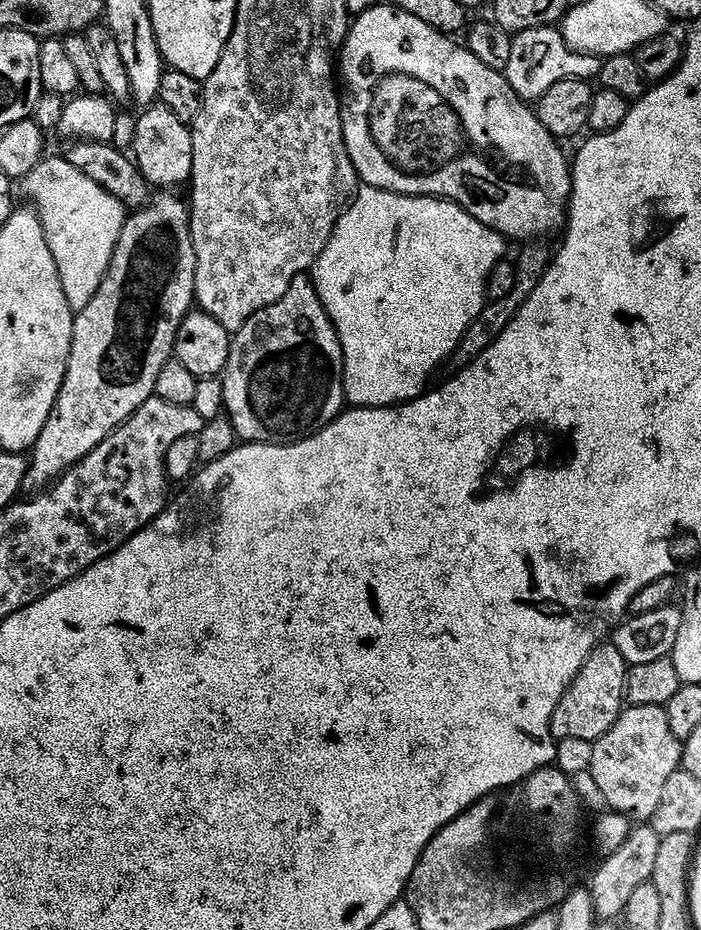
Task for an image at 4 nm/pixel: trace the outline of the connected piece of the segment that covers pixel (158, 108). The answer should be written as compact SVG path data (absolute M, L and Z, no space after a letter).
M157 102L139 113L134 137L134 160L149 185L168 190L173 187L171 184L189 183L192 175L192 134L193 129L162 102Z

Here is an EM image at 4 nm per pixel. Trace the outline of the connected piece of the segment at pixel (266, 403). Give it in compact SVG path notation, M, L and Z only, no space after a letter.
M311 275L294 278L294 282L290 282L290 290L286 290L286 294L282 294L274 306L260 313L247 336L252 343L252 356L256 359L252 376L240 365L236 354L229 355L228 364L222 373L224 385L220 388L224 395L224 408L228 411L227 423L234 426L237 437L247 437L244 435L248 432L249 424L256 435L253 437L258 438L261 444L296 444L318 434L340 415L346 404L340 338Z

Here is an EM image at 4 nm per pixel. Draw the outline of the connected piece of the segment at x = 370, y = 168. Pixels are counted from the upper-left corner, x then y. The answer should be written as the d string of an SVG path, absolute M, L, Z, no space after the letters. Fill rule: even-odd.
M376 4L373 8L368 8L364 13L361 14L360 17L353 19L351 21L348 34L344 37L342 41L342 49L344 48L344 53L339 53L338 56L338 72L344 75L344 84L348 87L348 92L352 95L352 104L356 109L353 112L345 111L343 113L344 117L344 141L346 142L346 146L348 147L348 152L352 155L352 164L356 167L359 179L363 181L365 185L369 188L380 188L383 192L396 192L399 196L435 196L437 198L443 198L446 200L454 200L465 206L472 206L472 203L476 200L476 208L474 207L474 214L478 218L478 222L482 222L488 228L492 228L495 232L499 232L501 236L507 238L509 241L512 240L528 240L524 242L532 242L535 236L544 236L547 232L552 232L556 227L563 225L566 220L566 209L568 206L569 199L572 195L572 169L570 167L569 161L564 161L564 156L560 153L560 148L558 145L557 137L550 135L548 132L543 130L538 130L537 128L537 118L536 113L533 111L531 107L523 108L520 104L515 104L514 101L508 97L508 88L503 84L502 81L499 80L497 73L493 71L491 68L487 68L485 64L482 62L478 62L478 58L474 58L474 54L468 51L467 47L460 46L460 48L455 48L454 45L451 44L449 37L445 35L445 33L441 32L440 29L435 28L434 26L430 26L427 20L423 20L422 18L418 18L414 13L408 12L405 8L401 8L399 6L393 6L391 8L388 4ZM413 88L416 91L416 97L413 98L412 101L409 102L407 100L408 91Z

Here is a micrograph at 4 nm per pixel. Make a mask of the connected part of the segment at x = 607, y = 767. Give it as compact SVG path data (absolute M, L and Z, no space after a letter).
M661 706L625 707L618 722L614 722L612 729L601 740L595 741L591 748L590 771L594 782L598 782L598 790L602 790L605 805L613 813L627 816L629 821L651 821L658 810L658 802L662 802L662 790L666 790L666 782L670 782L672 775L681 771L684 759L682 742L674 738L674 730L670 730L667 711Z

